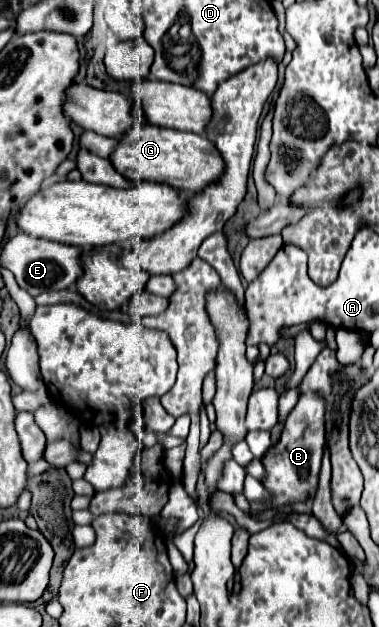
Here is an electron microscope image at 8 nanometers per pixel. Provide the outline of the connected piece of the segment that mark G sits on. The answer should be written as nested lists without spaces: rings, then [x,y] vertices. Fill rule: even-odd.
[[[137,124],[123,134],[111,156],[111,164],[129,180],[167,182],[193,194],[203,192],[207,184],[215,184],[215,180],[223,176],[223,158],[219,156],[215,144],[207,140],[207,136],[161,128],[155,124]]]

